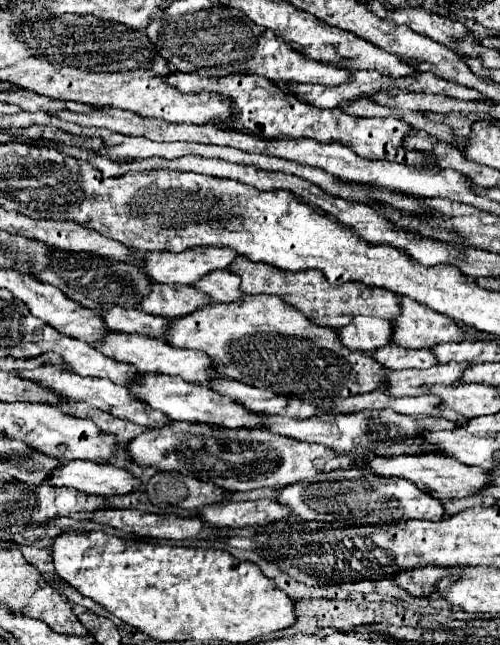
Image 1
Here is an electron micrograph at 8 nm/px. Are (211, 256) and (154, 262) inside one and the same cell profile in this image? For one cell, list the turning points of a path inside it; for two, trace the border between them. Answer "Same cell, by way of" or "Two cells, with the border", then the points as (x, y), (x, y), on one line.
Same cell, by way of (198, 263), (187, 265), (153, 264)

